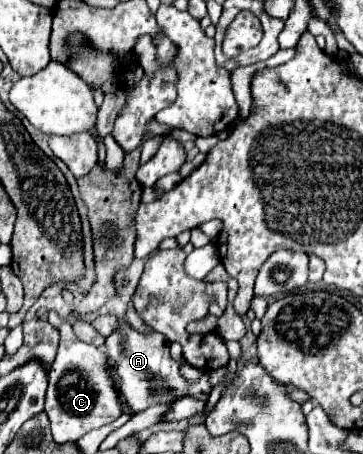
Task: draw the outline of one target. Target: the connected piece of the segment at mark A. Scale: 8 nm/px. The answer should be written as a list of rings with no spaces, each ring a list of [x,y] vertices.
[[[120,321],[120,327],[114,331],[114,335],[110,335],[106,339],[104,347],[106,347],[108,359],[118,369],[118,377],[122,383],[122,395],[134,413],[144,411],[146,407],[152,407],[156,403],[170,403],[172,399],[182,399],[186,395],[192,395],[200,401],[208,401],[208,395],[212,389],[208,383],[208,377],[202,375],[202,379],[198,383],[188,385],[180,375],[182,363],[178,363],[170,357],[168,341],[164,335],[160,335],[160,333],[142,335],[136,329],[132,329],[126,321]]]

